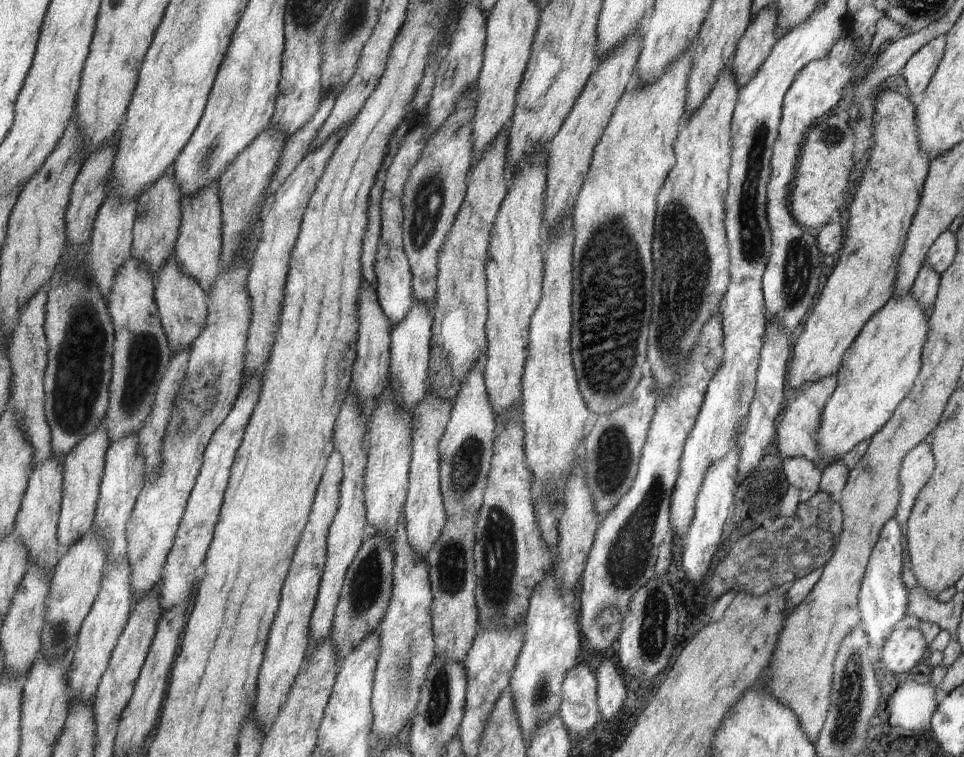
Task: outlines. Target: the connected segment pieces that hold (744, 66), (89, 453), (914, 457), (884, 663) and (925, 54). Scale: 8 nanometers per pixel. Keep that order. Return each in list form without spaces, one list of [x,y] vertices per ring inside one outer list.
[[[775,3],[762,8],[750,19],[737,48],[727,64],[739,89],[746,86],[758,72],[775,42],[774,31],[776,23]]]
[[[104,420],[97,431],[79,443],[69,455],[63,458],[64,489],[58,539],[67,549],[78,543],[92,530],[94,525],[100,488],[106,471],[106,454],[111,446],[107,431],[104,428],[105,423]]]
[[[923,442],[907,452],[898,470],[899,498],[893,518],[905,532],[906,522],[921,487],[929,480],[934,469],[930,448]]]
[[[914,626],[895,629],[876,655],[879,675],[888,678],[892,674],[914,673],[926,646],[921,631]]]
[[[939,35],[919,48],[902,66],[899,73],[910,94],[921,94],[935,72],[944,53],[946,40]]]

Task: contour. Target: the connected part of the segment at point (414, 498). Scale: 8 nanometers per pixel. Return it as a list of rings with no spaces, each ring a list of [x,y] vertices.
[[[430,390],[428,397],[415,412],[414,430],[416,432],[412,440],[412,461],[410,466],[410,491],[406,502],[406,529],[409,544],[421,559],[427,558],[434,547],[442,538],[446,528],[446,505],[441,488],[440,475],[440,442],[445,434],[446,428],[450,423],[453,402],[444,401],[433,395]]]

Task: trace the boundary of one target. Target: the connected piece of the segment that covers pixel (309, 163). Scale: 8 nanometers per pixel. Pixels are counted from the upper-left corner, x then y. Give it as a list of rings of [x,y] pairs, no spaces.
[[[349,126],[341,133],[330,137],[319,150],[307,153],[306,158],[299,163],[295,172],[274,194],[268,208],[262,214],[259,242],[247,283],[253,314],[244,358],[244,378],[245,374],[257,375],[258,371],[270,359],[273,344],[276,342],[276,334],[280,327],[280,314],[286,297],[286,282],[290,271],[292,252],[302,229],[304,214],[317,183],[321,180],[339,141],[348,128]]]

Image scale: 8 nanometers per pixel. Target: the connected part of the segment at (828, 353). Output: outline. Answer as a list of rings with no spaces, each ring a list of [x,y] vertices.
[[[886,88],[880,91],[879,96],[876,98],[876,103],[873,106],[871,112],[872,122],[875,126],[872,128],[872,146],[870,148],[870,155],[868,161],[865,165],[865,169],[860,177],[859,186],[855,189],[855,192],[850,199],[849,209],[848,209],[848,220],[847,220],[847,230],[845,230],[845,237],[842,239],[841,250],[837,254],[837,266],[833,268],[833,274],[829,274],[829,278],[825,278],[824,286],[821,292],[817,296],[817,300],[813,304],[812,313],[807,316],[805,322],[803,322],[803,329],[800,332],[796,342],[790,349],[790,358],[787,364],[786,373],[786,390],[787,393],[792,393],[799,391],[805,383],[814,383],[815,381],[821,380],[825,377],[835,375],[838,371],[839,365],[841,364],[841,359],[843,353],[846,352],[847,348],[850,347],[851,342],[855,340],[855,337],[859,334],[859,331],[863,328],[863,325],[872,317],[873,313],[876,313],[882,306],[887,302],[887,299],[892,295],[894,291],[894,282],[896,279],[896,268],[898,267],[898,258],[902,253],[904,247],[904,240],[911,224],[911,219],[915,214],[915,209],[919,204],[919,197],[921,194],[921,189],[928,171],[929,158],[920,149],[918,143],[918,130],[916,127],[916,118],[914,113],[914,106],[907,100],[903,98],[901,94],[895,91],[886,90]]]

